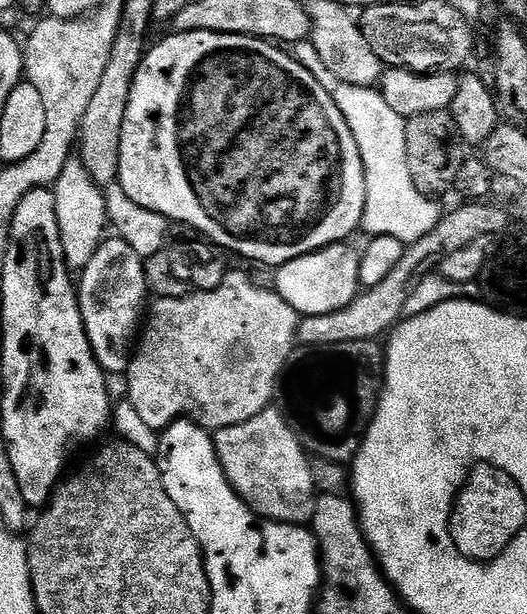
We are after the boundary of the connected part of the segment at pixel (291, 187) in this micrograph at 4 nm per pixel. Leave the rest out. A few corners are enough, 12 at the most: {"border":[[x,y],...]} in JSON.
{"border":[[168,33],[130,201],[278,269],[361,230],[362,153],[267,39]]}

